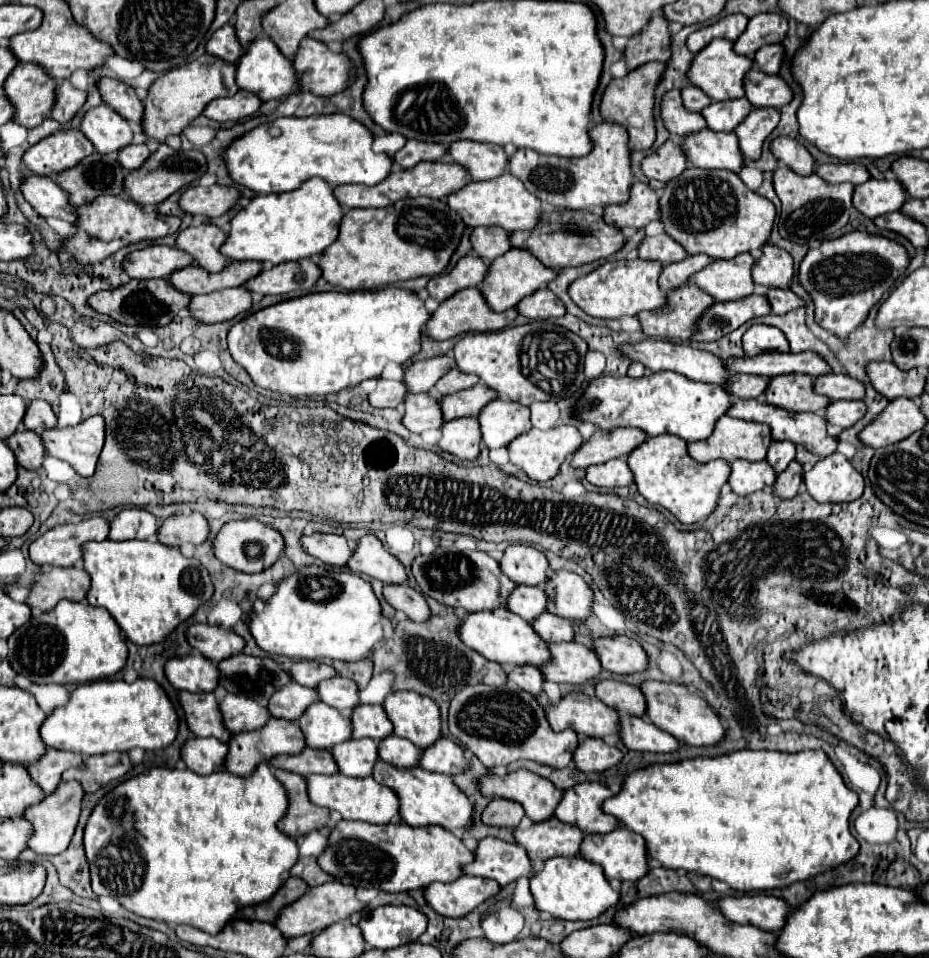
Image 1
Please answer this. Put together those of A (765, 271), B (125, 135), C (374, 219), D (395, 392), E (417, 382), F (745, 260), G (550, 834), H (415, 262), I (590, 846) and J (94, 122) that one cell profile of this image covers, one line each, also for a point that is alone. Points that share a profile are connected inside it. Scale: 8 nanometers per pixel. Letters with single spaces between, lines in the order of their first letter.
A
B J
C H
D
E
F
G
I

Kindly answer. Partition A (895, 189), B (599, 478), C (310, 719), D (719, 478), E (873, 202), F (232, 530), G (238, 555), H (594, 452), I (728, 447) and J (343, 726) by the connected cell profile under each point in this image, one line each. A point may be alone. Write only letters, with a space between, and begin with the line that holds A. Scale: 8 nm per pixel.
A E
B
C J
D
F G
H
I

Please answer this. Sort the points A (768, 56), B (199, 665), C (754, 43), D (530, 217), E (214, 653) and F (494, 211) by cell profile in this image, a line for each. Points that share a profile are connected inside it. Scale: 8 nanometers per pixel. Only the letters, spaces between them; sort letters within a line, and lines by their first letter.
A
B
C
D F
E

